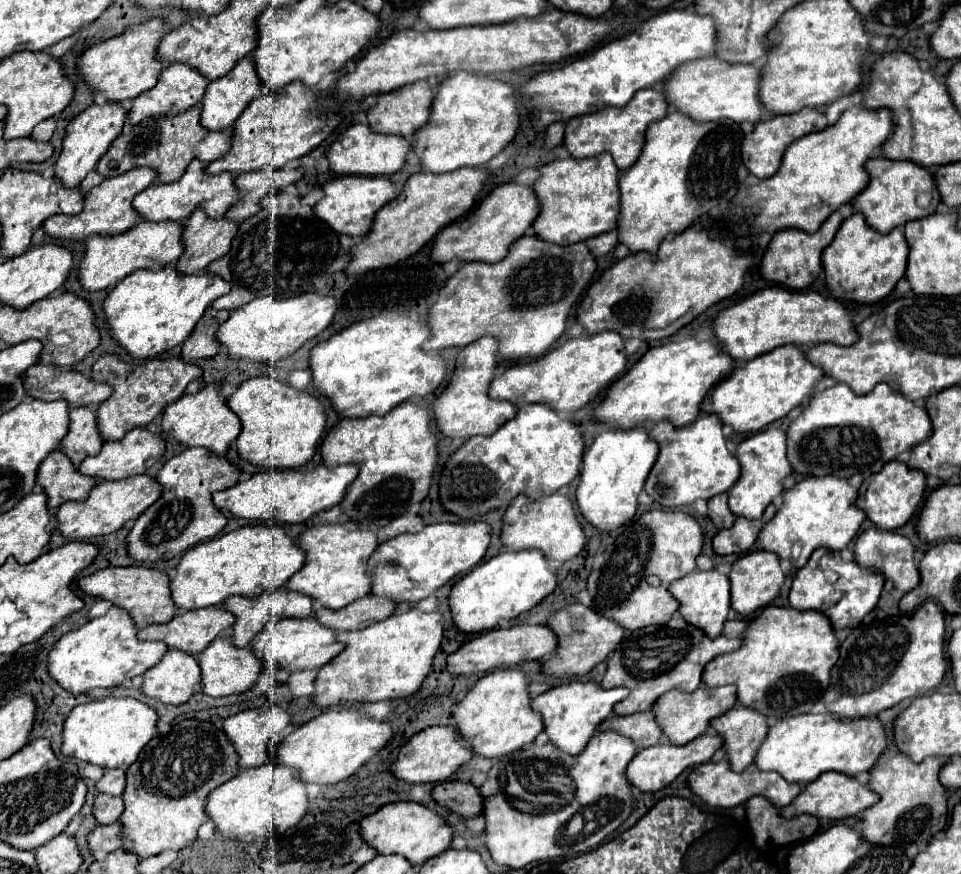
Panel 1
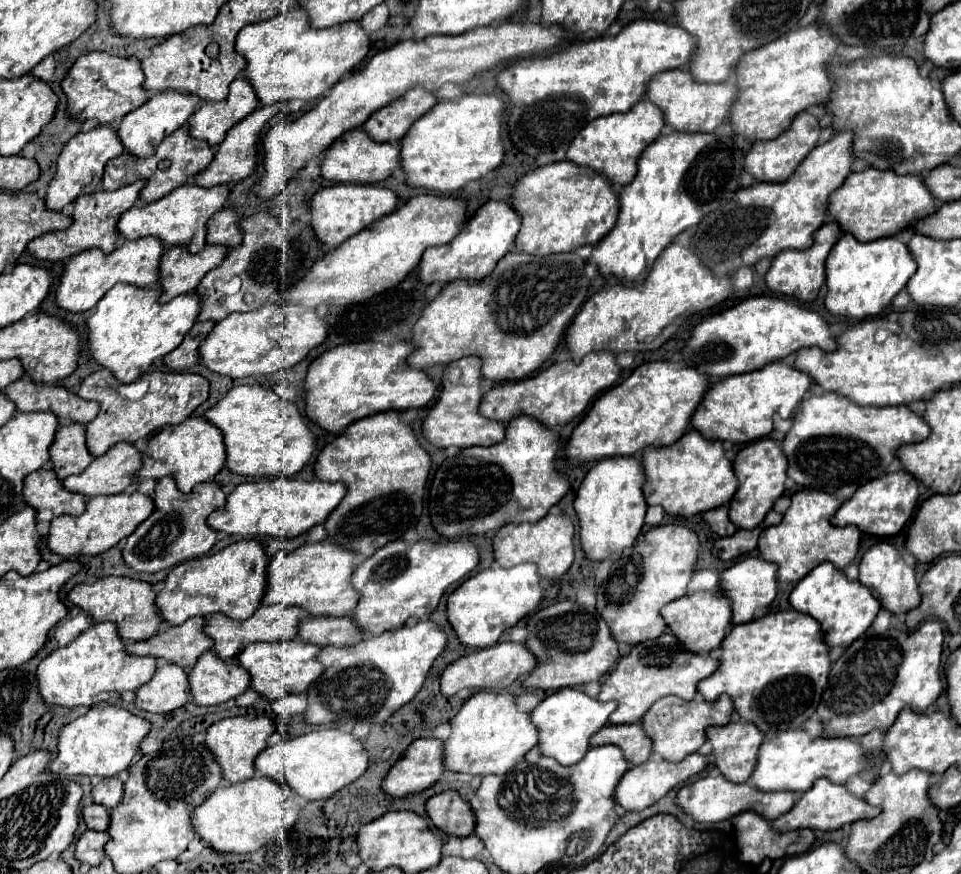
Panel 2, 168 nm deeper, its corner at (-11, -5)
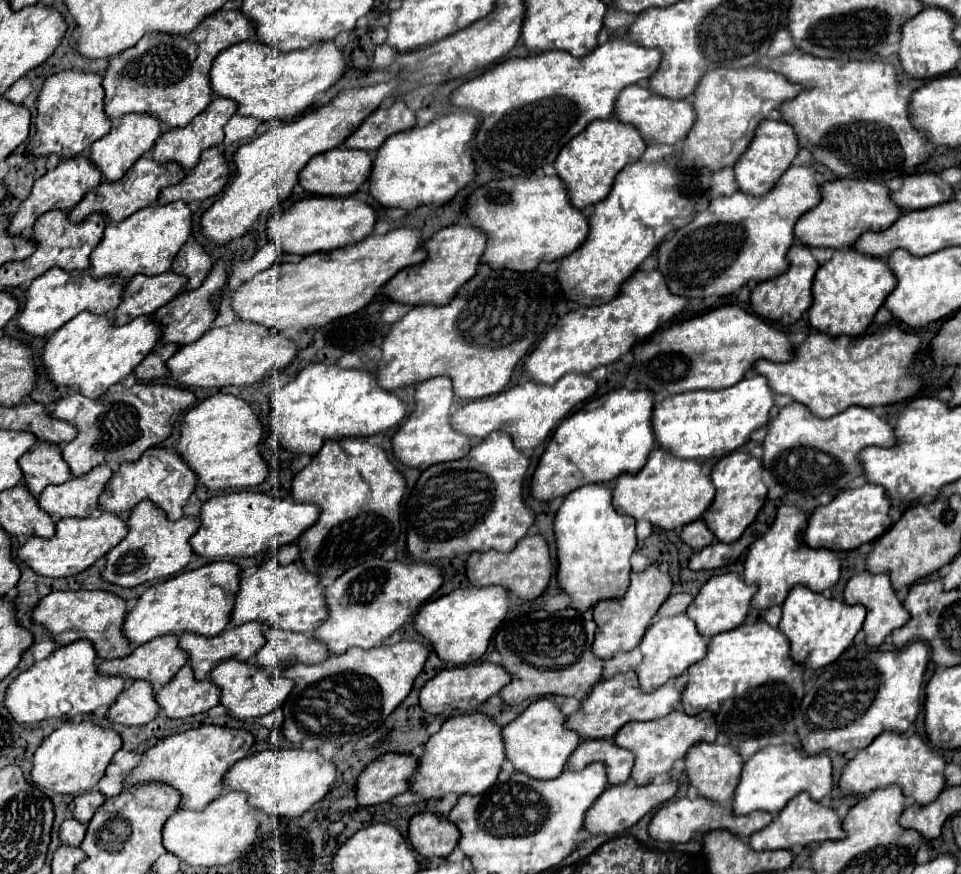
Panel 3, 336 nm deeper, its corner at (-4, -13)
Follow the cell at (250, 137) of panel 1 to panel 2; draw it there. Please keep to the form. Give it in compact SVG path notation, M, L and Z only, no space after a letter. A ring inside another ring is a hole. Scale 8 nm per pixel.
M275 104L275 106L261 106L259 110L255 110L253 114L249 114L245 120L241 120L237 126L233 126L229 132L227 132L227 138L223 140L223 144L219 144L217 148L217 158L213 158L213 162L207 166L205 172L197 174L195 182L199 186L205 186L205 188L211 188L211 186L217 186L217 184L233 184L233 182L239 182L247 176L251 176L257 168L257 162L259 162L259 138L261 138L261 130L263 126L281 112L281 106L283 104Z

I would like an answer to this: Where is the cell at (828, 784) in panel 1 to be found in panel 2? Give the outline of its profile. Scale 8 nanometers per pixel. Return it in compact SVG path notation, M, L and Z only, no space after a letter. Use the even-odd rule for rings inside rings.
M819 778L811 786L811 790L807 790L787 814L773 820L771 826L777 832L789 832L789 830L797 830L797 828L811 828L811 830L823 830L825 832L825 830L843 828L845 824L853 824L857 820L875 818L877 812L881 812L881 808L871 806L865 798L853 796L843 784L835 784L829 778Z

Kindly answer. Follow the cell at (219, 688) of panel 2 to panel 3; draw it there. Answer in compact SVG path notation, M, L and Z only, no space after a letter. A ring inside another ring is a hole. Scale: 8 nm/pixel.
M182 666L178 670L178 674L156 692L156 702L162 708L164 716L168 718L186 718L186 716L194 716L198 712L206 712L212 706L216 706L220 702L220 694L218 694L218 686L212 686L210 680L202 680L202 682L194 682L194 674L190 670L190 666Z

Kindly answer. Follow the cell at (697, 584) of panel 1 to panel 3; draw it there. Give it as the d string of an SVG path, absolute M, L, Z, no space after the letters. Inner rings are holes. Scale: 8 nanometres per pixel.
M678 614L674 618L662 618L654 622L646 630L640 642L642 662L634 668L638 670L638 682L642 690L654 690L654 686L662 686L662 682L682 676L692 664L700 662L706 656L706 646L708 640L698 634L696 624L686 614Z

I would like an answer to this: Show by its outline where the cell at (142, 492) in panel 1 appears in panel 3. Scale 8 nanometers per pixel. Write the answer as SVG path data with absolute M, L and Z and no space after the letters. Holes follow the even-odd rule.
M114 514L96 518L62 518L52 538L28 538L16 552L16 560L28 564L36 574L46 578L66 578L90 568L98 558L108 554L126 536L126 522Z

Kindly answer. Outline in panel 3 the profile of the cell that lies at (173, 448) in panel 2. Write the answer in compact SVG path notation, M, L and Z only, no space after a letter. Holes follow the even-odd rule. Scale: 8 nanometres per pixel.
M164 448L146 450L138 462L124 462L120 470L112 474L110 482L104 488L104 494L98 498L98 506L104 512L122 514L124 510L132 510L142 500L152 500L170 520L182 518L182 506L188 502L196 484L196 474L186 466L186 462L174 452Z

